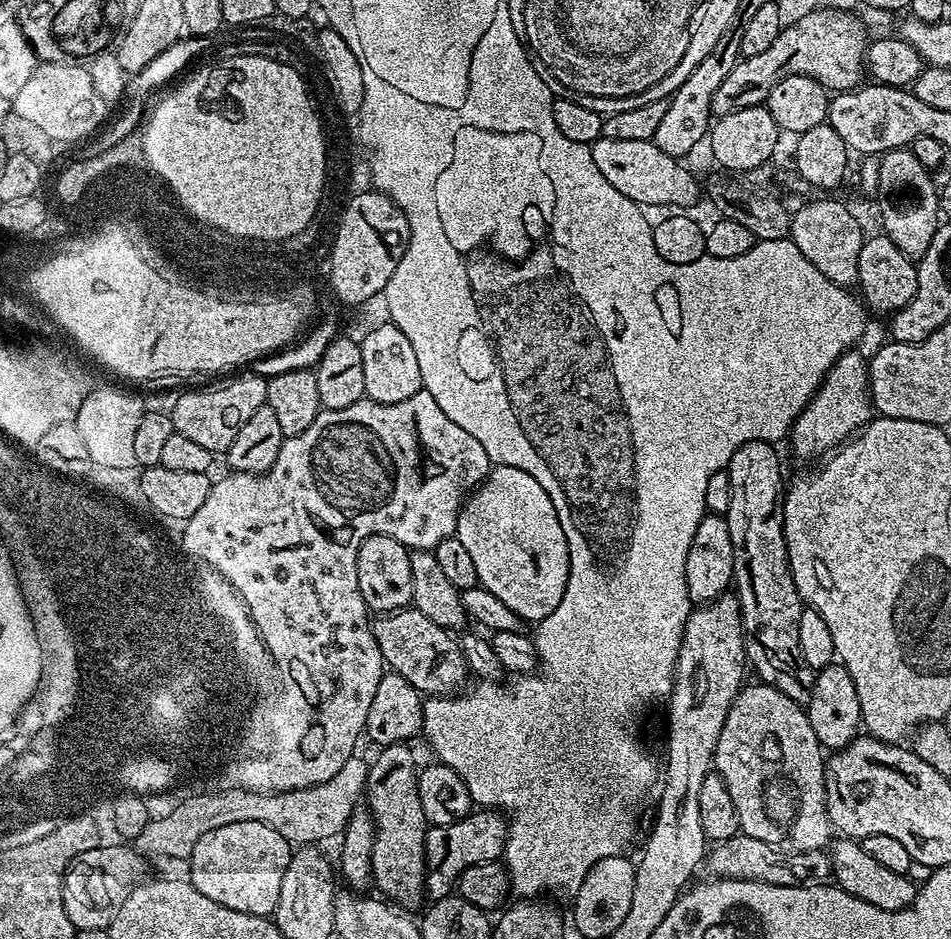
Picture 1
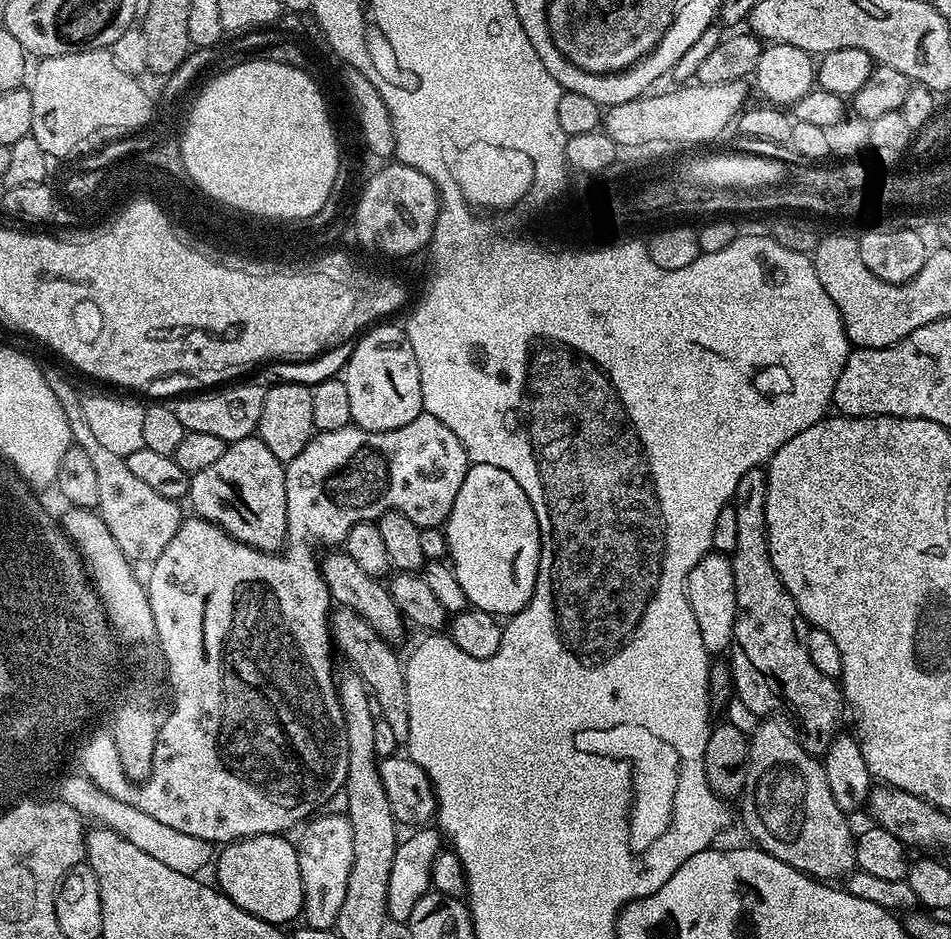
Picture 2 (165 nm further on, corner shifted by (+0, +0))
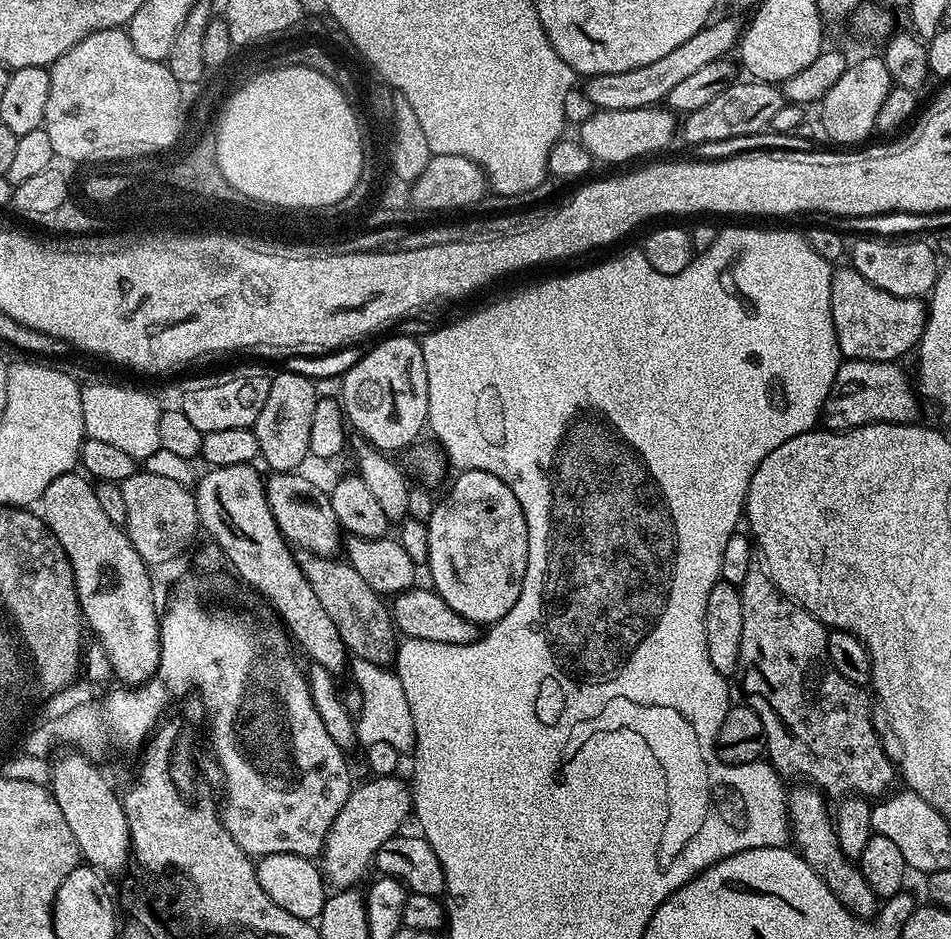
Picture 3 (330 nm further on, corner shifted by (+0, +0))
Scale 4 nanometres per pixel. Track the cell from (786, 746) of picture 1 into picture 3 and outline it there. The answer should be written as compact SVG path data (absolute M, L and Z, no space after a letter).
M811 786L796 787L800 788L794 789L793 792L791 789L786 796L788 801L790 840L794 845L795 851L799 852L801 858L814 869L818 874L818 878L822 878L826 882L830 894L834 894L834 898L838 898L838 902L842 902L842 906L846 910L850 910L850 914L854 914L860 920L873 919L881 907L881 901L874 894L874 890L870 890L870 886L866 886L866 878L862 878L859 867L853 861L848 860L846 854L842 854L842 846L838 846L838 838L836 837L833 817L830 815L830 808L828 812L829 801L823 792Z

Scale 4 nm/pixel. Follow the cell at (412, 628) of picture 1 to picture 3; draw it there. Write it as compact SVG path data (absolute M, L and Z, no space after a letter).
M272 472L267 477L264 489L270 502L270 514L274 514L274 522L280 528L284 539L297 549L313 552L319 556L335 557L342 548L342 529L334 514L331 495L324 492L312 480L295 472Z

